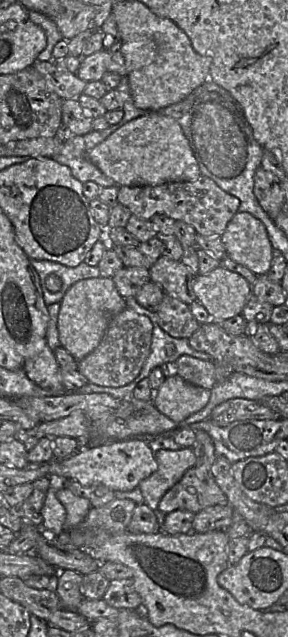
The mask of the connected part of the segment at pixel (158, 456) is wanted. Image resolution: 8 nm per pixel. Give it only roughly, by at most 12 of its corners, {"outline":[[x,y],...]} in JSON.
{"outline":[[192,448],[155,454],[158,469],[138,486],[153,511],[194,467]]}

